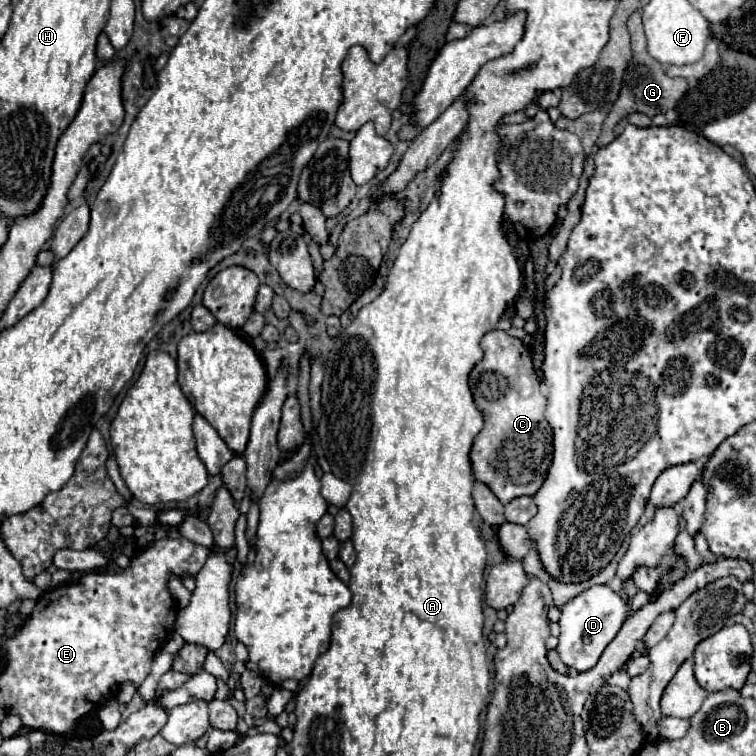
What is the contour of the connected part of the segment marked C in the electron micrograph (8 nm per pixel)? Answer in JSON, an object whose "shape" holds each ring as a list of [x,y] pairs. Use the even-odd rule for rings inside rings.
{"shape":[[[496,329],[486,333],[480,345],[484,349],[484,359],[470,373],[470,389],[476,399],[474,401],[476,407],[484,413],[486,423],[482,431],[476,435],[472,445],[472,453],[470,453],[472,473],[476,481],[488,485],[502,503],[508,503],[522,495],[534,497],[552,465],[552,427],[544,417],[546,397],[540,395],[540,379],[534,371],[530,351],[524,347],[520,339],[510,337],[506,331]]]}

